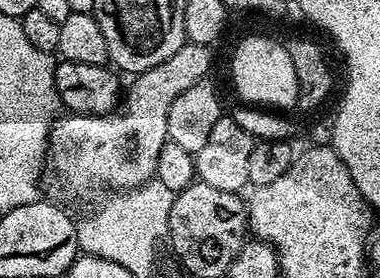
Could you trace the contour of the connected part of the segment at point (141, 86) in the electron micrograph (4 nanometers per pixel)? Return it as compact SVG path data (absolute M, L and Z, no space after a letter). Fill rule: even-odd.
M185 41L182 48L178 48L178 52L174 52L174 56L170 56L170 60L162 60L162 64L158 64L154 68L150 68L146 72L135 75L131 79L132 87L127 87L126 93L122 98L122 109L119 112L111 114L73 114L71 112L65 113L63 116L57 117L53 121L52 129L48 132L48 152L46 155L46 166L52 174L56 177L56 182L69 194L72 198L80 198L83 194L88 194L91 190L96 190L99 186L109 186L109 191L112 192L127 192L135 190L138 186L143 186L145 182L150 181L151 178L156 177L156 165L158 164L158 152L162 152L162 148L168 140L168 117L170 116L170 104L174 104L174 100L178 100L178 96L182 96L182 92L186 92L186 88L194 88L194 84L205 81L209 77L208 69L212 66L212 53L209 47L202 44L194 44L190 41Z

